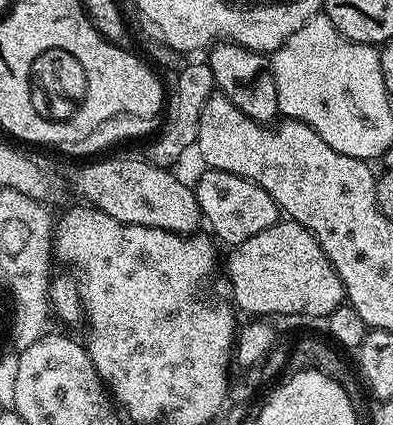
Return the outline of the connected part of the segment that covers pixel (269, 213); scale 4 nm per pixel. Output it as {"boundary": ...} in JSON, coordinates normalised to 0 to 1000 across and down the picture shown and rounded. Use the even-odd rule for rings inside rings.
{"boundary":[[[514,398],[514,409],[496,426],[501,478],[511,492],[519,529],[534,532],[539,558],[555,572],[575,569],[583,584],[618,574],[618,565],[639,565],[639,555],[659,555],[669,536],[690,536],[710,520],[710,496],[700,471],[659,433],[628,424],[618,414],[598,414],[565,400]]]}

